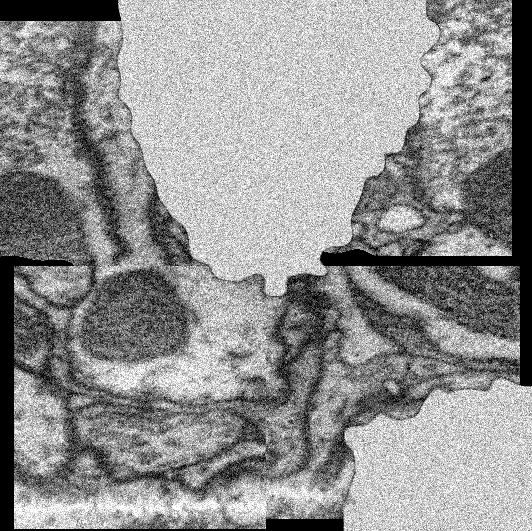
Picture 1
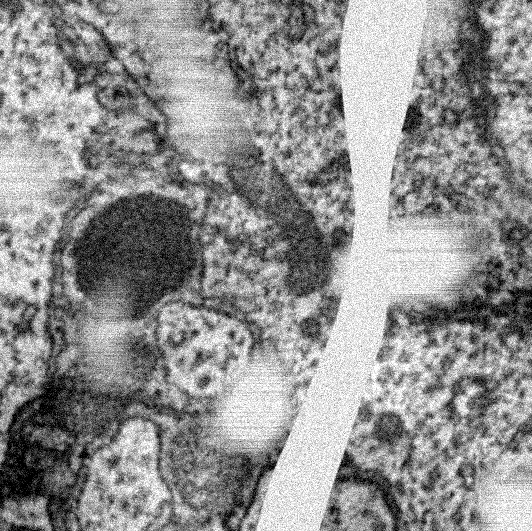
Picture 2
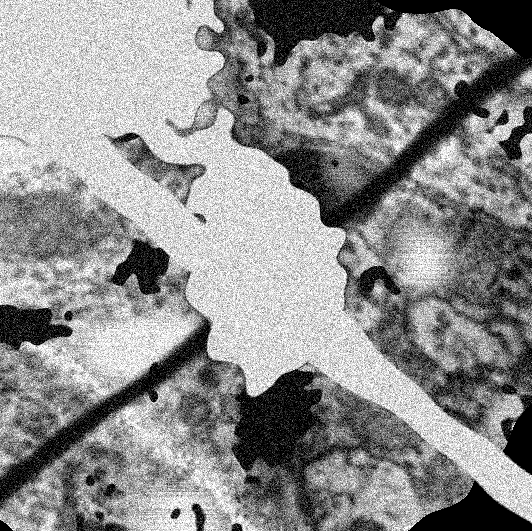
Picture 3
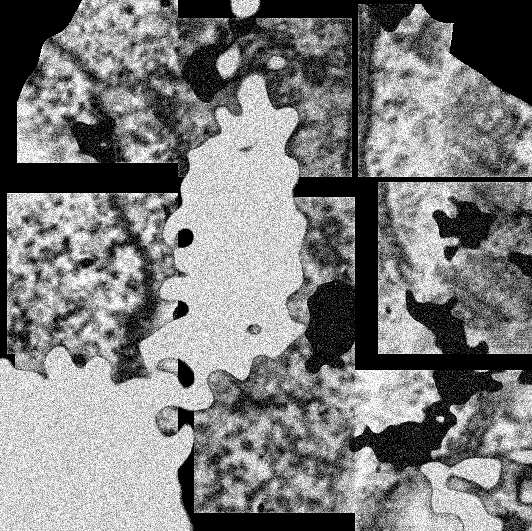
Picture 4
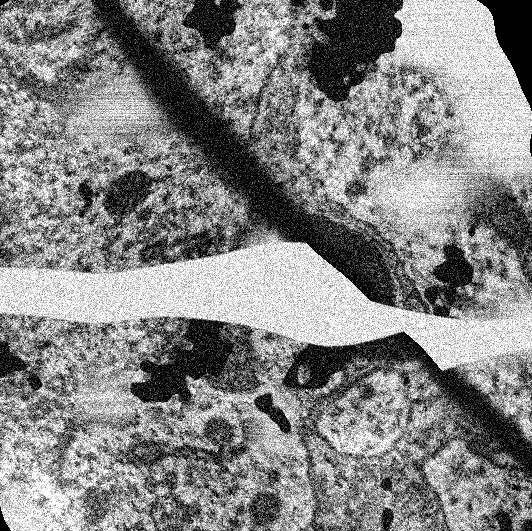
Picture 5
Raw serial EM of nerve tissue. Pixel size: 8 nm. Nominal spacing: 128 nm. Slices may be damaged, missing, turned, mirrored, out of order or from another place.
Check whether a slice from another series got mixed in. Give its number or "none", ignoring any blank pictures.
1

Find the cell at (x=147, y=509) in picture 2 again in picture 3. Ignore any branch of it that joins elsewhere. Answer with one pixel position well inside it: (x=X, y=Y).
(x=457, y=344)

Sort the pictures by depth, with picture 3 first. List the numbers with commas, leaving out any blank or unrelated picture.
3, 5, 2, 4

